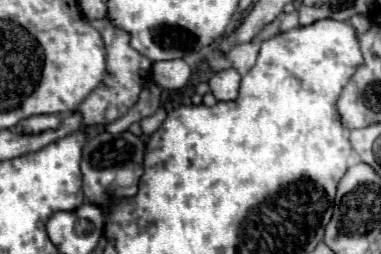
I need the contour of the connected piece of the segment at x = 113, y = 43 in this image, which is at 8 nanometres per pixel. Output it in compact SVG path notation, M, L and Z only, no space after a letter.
M88 20L88 22L100 32L106 46L106 78L96 90L90 92L90 96L80 104L76 112L80 112L84 126L110 124L122 118L138 102L138 96L150 78L152 62L142 54L138 54L134 48L130 48L130 36L114 28L108 20Z

